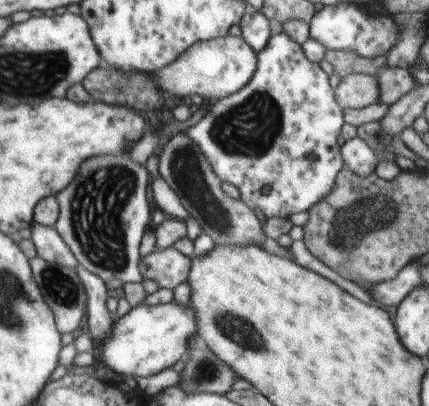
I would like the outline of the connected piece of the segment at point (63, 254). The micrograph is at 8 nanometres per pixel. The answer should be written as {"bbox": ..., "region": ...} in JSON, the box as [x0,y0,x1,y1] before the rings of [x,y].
{"bbox":[30,222,77,270],"region":[[[33,222],[30,229],[31,240],[36,246],[39,257],[49,263],[58,263],[58,265],[72,267],[76,270],[77,259],[74,253],[70,251],[70,247],[66,245],[54,227],[46,227],[46,225]]]}

